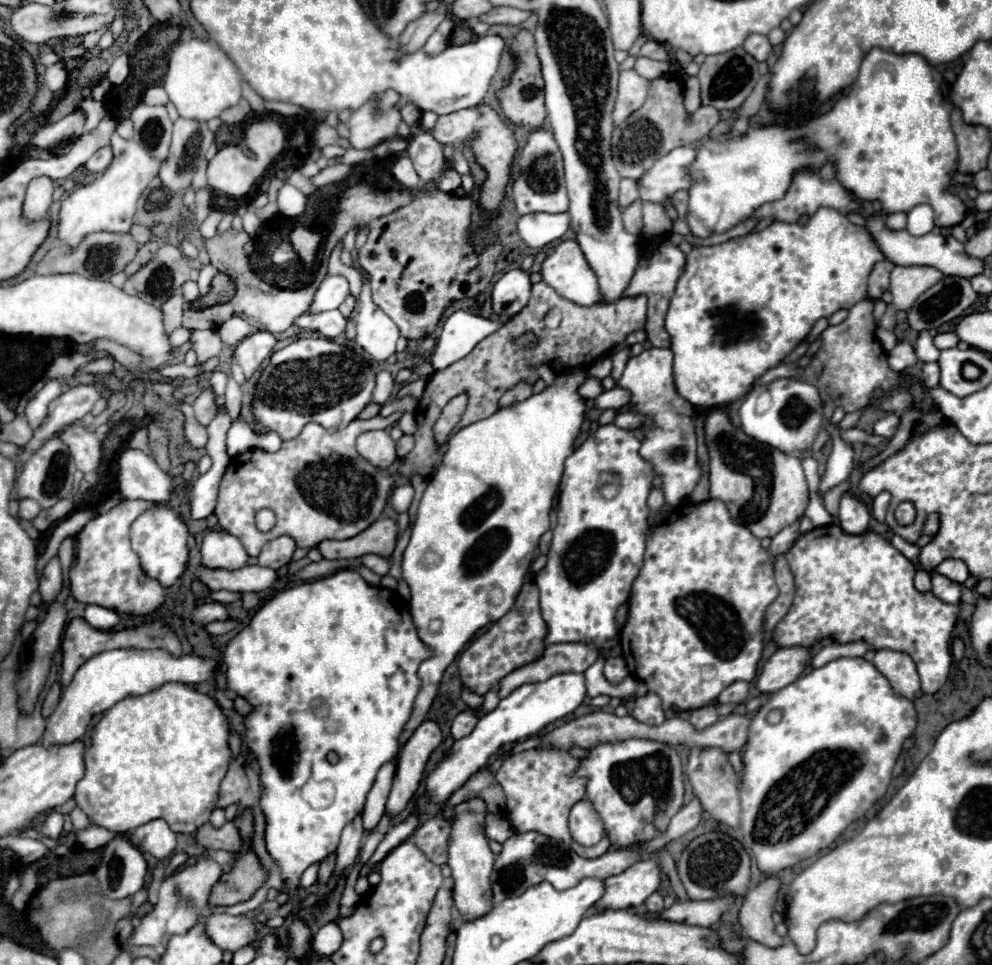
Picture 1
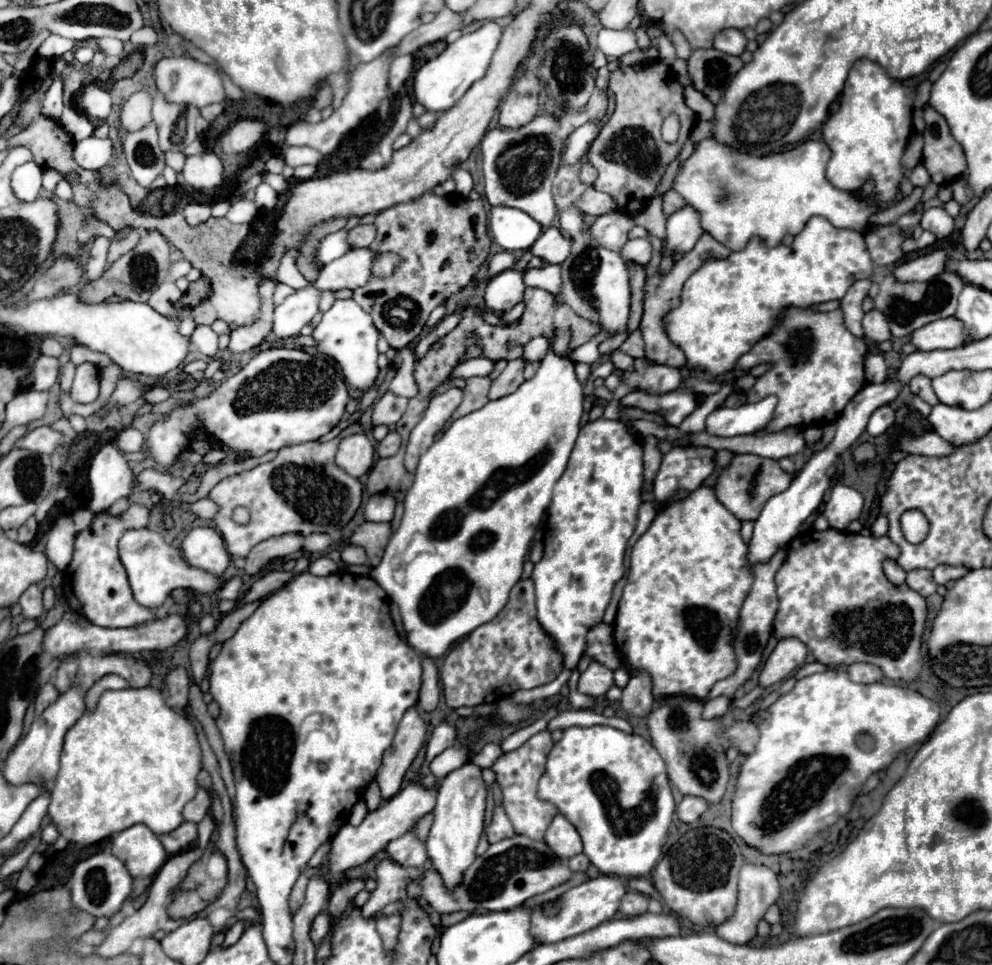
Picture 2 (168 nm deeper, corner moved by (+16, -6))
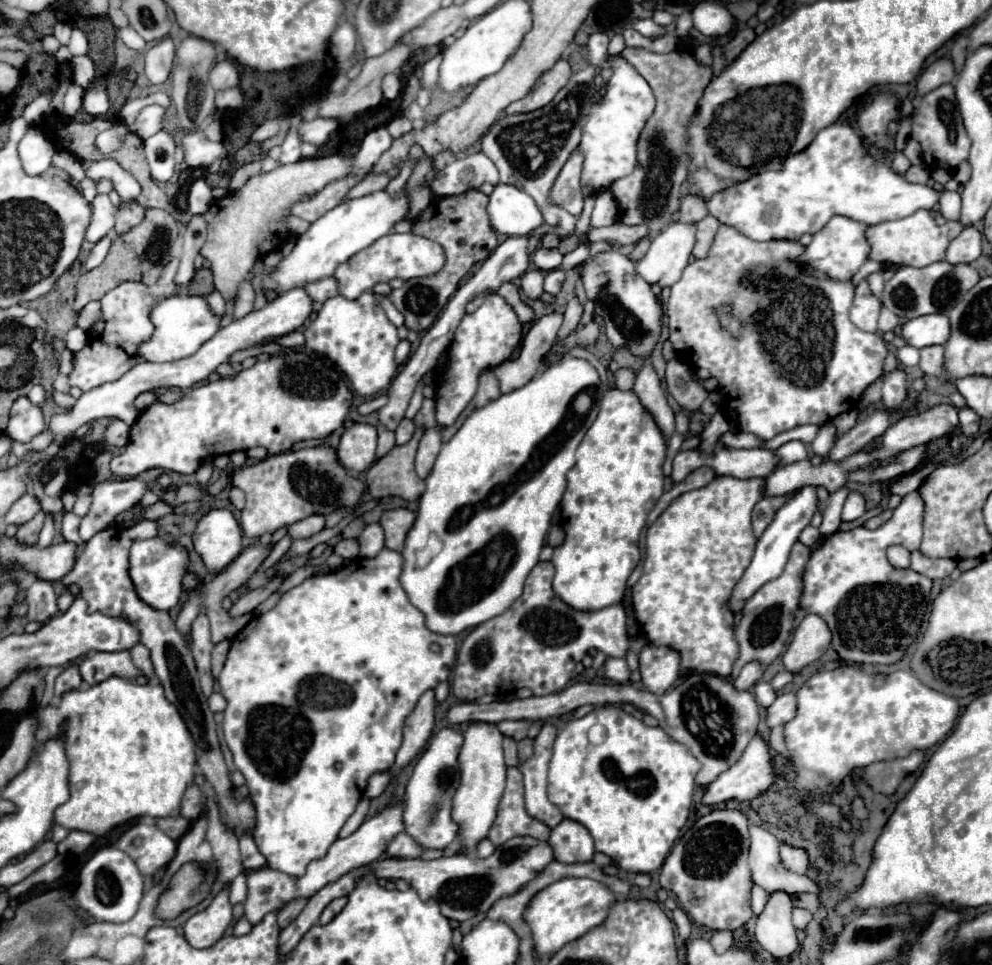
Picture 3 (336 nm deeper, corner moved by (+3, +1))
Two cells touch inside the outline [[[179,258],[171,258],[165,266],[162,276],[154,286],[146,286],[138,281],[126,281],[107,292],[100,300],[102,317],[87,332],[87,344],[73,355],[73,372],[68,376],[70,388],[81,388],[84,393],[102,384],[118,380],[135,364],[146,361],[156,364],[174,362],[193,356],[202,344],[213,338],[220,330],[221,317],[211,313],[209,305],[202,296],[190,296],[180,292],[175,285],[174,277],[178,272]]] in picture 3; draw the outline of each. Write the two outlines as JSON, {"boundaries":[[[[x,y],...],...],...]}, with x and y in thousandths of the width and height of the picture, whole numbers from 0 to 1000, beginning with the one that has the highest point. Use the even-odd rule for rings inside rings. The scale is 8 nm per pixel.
{"boundaries":[[[[174,266],[155,296],[147,296],[139,291],[127,291],[102,309],[103,328],[87,345],[88,356],[74,368],[74,385],[69,390],[71,402],[76,403],[75,400],[78,400],[82,402],[82,407],[99,402],[103,398],[119,394],[133,379],[143,374],[138,360],[141,354],[150,352],[155,344],[150,331],[151,319],[159,311],[182,305],[175,291],[179,277],[180,267]]],[[[184,303],[156,313],[151,319],[150,331],[155,339],[154,347],[150,352],[141,354],[138,363],[143,374],[157,377],[175,375],[195,369],[204,356],[215,350],[222,342],[221,334],[223,333],[223,328],[213,324],[207,308],[192,307]]]]}

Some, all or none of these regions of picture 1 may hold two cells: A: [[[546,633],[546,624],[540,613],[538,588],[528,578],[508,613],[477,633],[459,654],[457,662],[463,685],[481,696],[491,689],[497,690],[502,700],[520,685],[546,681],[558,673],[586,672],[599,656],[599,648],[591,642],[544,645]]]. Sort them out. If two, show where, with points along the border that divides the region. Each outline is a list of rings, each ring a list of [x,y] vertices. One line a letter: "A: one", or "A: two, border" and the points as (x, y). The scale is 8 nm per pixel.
A: two, border (544, 645), (541, 653), (533, 660), (508, 672), (497, 683), (497, 689)

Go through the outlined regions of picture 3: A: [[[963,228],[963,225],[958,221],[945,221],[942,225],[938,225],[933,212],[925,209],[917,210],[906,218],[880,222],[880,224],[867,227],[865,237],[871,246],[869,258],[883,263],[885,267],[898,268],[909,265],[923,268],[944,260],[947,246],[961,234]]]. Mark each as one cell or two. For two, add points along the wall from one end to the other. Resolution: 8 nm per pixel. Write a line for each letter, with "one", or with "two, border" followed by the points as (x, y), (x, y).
A: one

